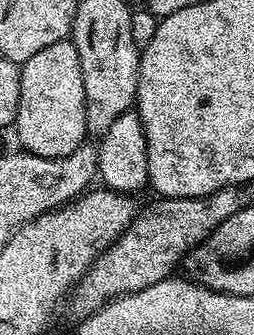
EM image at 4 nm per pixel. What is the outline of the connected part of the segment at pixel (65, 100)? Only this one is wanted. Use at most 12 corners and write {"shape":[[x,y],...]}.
{"shape":[[72,40],[20,66],[20,148],[86,144],[83,71]]}

